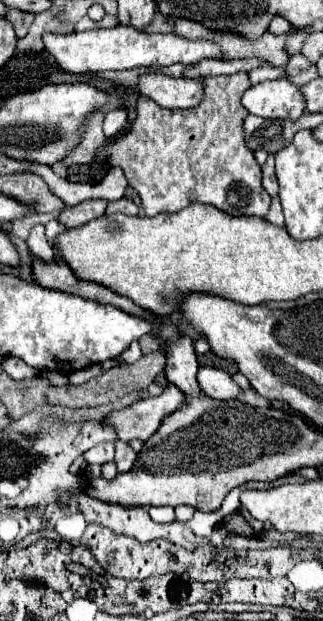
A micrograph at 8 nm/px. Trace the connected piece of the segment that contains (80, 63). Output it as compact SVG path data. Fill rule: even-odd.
M132 26L116 28L96 28L86 32L54 34L44 32L44 50L52 54L58 66L68 74L86 74L86 72L104 72L104 70L130 70L140 66L170 66L170 64L196 64L202 58L216 58L218 46L210 40L184 40L176 34L146 34L138 32Z

